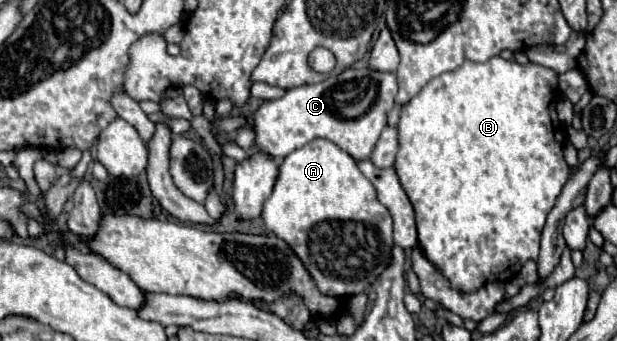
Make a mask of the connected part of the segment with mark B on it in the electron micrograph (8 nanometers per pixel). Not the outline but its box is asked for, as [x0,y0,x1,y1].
[396,57,570,291]

